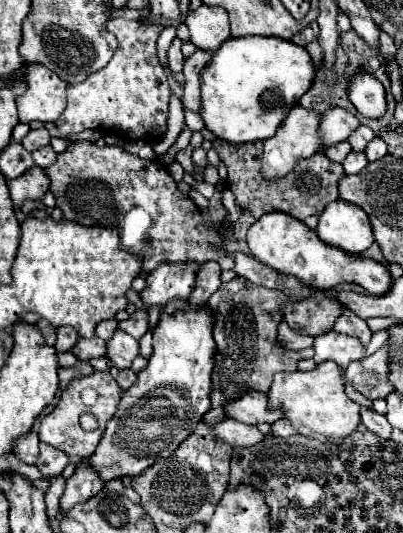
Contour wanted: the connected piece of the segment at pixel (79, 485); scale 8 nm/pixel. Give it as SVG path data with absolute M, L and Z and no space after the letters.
M78 465L74 475L66 481L66 491L60 497L60 511L68 513L70 507L94 497L104 487L104 481L90 465Z

